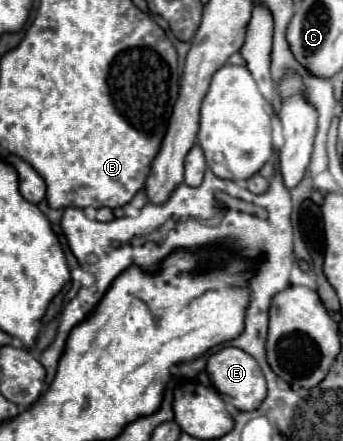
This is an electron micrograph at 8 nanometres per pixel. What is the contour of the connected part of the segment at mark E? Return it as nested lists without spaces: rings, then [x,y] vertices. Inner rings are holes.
[[[227,346],[219,352],[215,352],[207,362],[207,374],[209,374],[215,390],[219,394],[225,394],[223,398],[229,404],[233,404],[237,410],[247,410],[247,412],[257,410],[267,396],[267,382],[265,382],[265,376],[261,372],[259,364],[255,362],[253,356],[249,356],[247,352],[243,352],[239,348]]]

